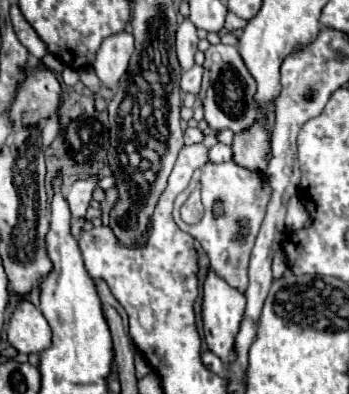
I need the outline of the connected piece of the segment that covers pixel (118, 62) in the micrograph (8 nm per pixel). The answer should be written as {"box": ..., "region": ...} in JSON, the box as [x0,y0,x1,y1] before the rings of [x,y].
{"box":[93,31,135,89],"region":[[[125,31],[119,35],[111,35],[101,43],[93,69],[107,89],[117,89],[121,77],[127,73],[133,51],[135,51],[133,35]]]}

